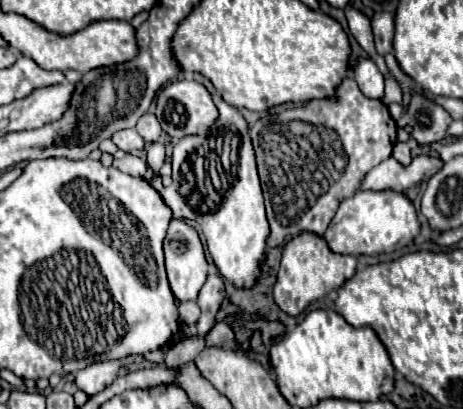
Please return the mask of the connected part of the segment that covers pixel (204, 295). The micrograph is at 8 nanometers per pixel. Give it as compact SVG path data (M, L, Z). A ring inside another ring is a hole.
M209 272L205 286L201 288L201 292L199 292L199 296L197 296L197 304L199 304L199 308L201 308L201 318L199 318L199 322L197 322L197 332L199 332L197 336L203 338L203 336L211 330L211 326L213 326L213 316L217 314L223 298L225 298L223 280L221 280L217 274Z

